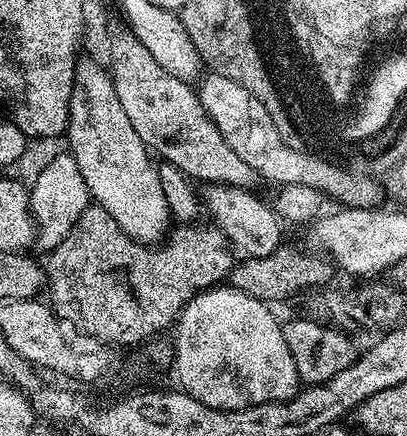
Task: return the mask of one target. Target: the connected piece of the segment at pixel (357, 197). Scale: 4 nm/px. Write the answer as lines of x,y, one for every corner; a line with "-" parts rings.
206,75
197,87
205,113
216,123
229,147
255,171
260,180
268,179
274,185
305,185
309,189
317,189
328,200
336,199
339,202
336,204
343,207
377,207
384,202
383,191
370,174
358,175
355,171
346,171
346,166
331,162
310,150
298,151
285,145
279,139
273,117
269,117
269,109
265,109
265,105
261,105
261,101
257,101
245,85
237,85
237,81
224,75

